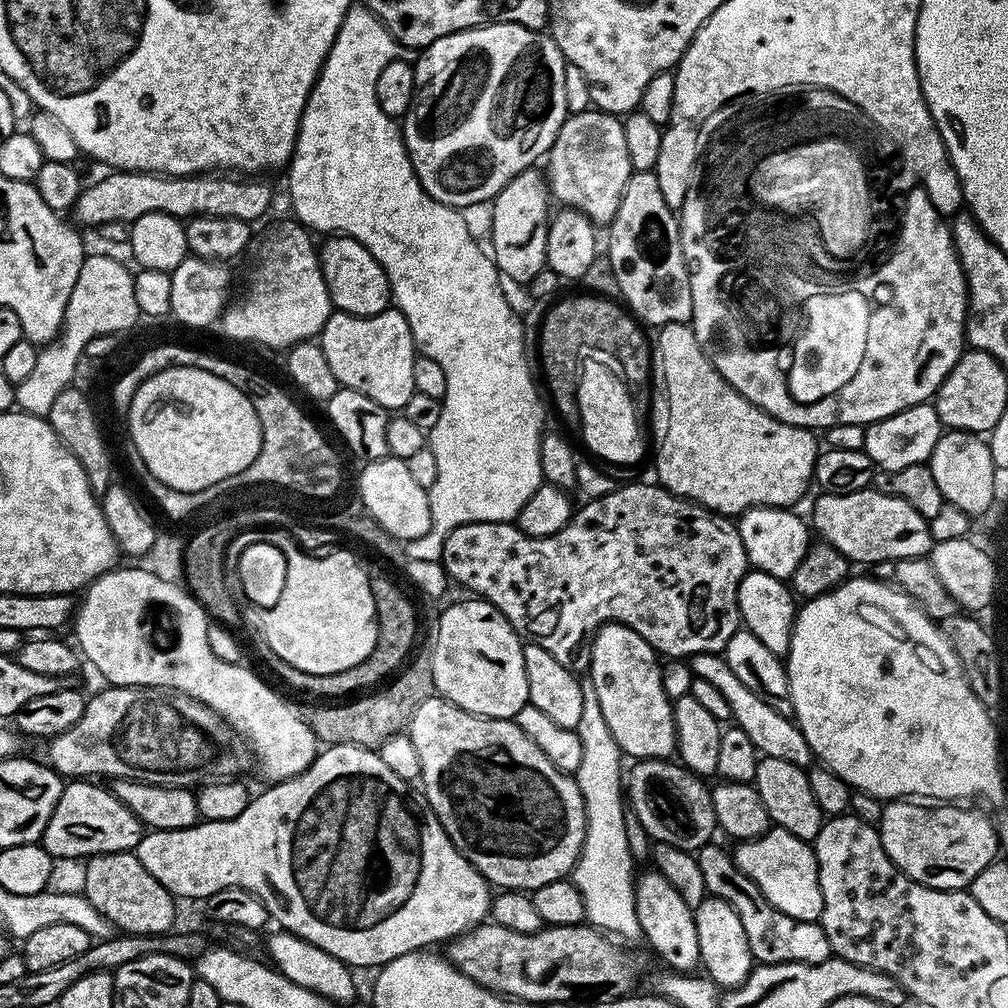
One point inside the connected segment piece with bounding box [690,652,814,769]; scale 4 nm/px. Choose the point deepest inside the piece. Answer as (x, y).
(774, 735)

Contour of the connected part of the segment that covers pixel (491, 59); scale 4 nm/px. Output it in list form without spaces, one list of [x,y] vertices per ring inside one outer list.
[[[485,24],[479,28],[467,28],[461,32],[452,32],[449,36],[438,38],[430,47],[423,49],[414,64],[416,89],[412,95],[408,112],[402,118],[402,131],[408,157],[414,166],[414,174],[418,182],[422,182],[426,194],[438,202],[449,204],[452,208],[468,210],[471,204],[480,204],[483,200],[491,201],[518,173],[533,167],[539,156],[541,159],[550,151],[553,142],[558,138],[558,130],[570,115],[566,106],[565,63],[564,55],[560,53],[558,46],[552,41],[547,31],[524,28],[520,24]]]

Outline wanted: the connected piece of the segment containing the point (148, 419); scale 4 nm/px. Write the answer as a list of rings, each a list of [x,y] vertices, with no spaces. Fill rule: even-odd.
[[[188,362],[182,366],[167,368],[150,378],[146,378],[146,382],[142,382],[142,386],[138,386],[138,390],[130,402],[126,419],[128,419],[128,436],[132,439],[132,444],[136,447],[141,462],[144,463],[145,469],[143,471],[149,476],[158,478],[158,482],[162,482],[166,487],[172,488],[176,492],[206,490],[215,484],[228,482],[231,476],[232,479],[239,477],[240,472],[249,468],[254,462],[254,458],[258,458],[258,450],[262,446],[262,430],[258,422],[258,414],[254,414],[254,406],[250,406],[250,398],[246,398],[246,394],[242,394],[242,390],[238,390],[238,386],[230,386],[230,382],[226,382],[226,378],[218,378],[218,374],[210,374],[199,366],[192,365],[191,368],[191,363]]]

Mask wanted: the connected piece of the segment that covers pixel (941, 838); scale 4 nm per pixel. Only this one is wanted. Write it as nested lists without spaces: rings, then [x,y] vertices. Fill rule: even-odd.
[[[905,798],[903,800],[894,800],[884,804],[882,810],[882,818],[878,825],[880,833],[880,841],[886,850],[888,857],[896,863],[900,869],[912,880],[917,880],[920,884],[925,884],[931,888],[946,888],[949,890],[964,890],[971,885],[973,878],[980,873],[987,864],[993,863],[998,856],[998,841],[996,838],[996,824],[993,821],[988,821],[986,817],[980,812],[971,812],[971,807],[968,806],[928,806],[932,808],[923,808],[923,803],[913,802],[911,799]]]

